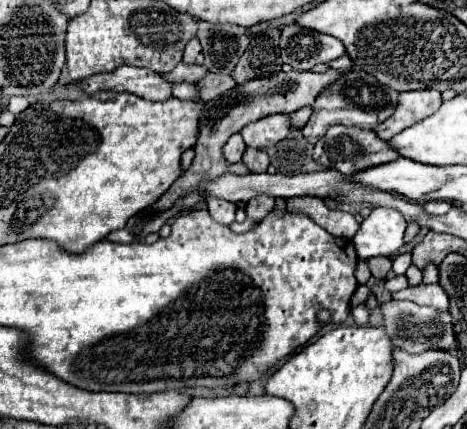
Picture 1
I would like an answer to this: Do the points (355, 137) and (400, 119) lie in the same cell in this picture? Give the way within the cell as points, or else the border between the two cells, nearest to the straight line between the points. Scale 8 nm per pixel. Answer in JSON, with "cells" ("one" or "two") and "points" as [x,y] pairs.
{"cells":"two","points":[[374,129],[379,138],[389,141]]}

